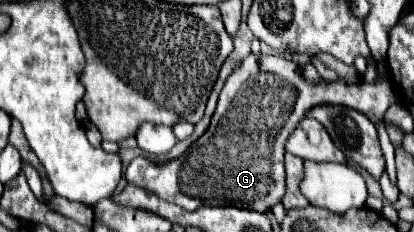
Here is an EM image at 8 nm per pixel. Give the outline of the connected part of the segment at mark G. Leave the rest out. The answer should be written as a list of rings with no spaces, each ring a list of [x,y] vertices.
[[[249,54],[239,68],[233,70],[233,74],[227,78],[219,102],[215,108],[215,114],[211,118],[211,124],[207,132],[195,140],[179,158],[167,160],[163,164],[151,162],[149,158],[135,158],[125,174],[129,182],[135,182],[157,196],[163,196],[163,200],[171,200],[187,210],[197,210],[201,206],[235,206],[255,212],[269,212],[281,198],[285,196],[285,166],[283,166],[283,154],[285,144],[291,132],[297,128],[297,124],[307,116],[307,112],[315,106],[323,104],[339,104],[353,108],[361,114],[365,114],[371,122],[383,122],[385,110],[397,100],[397,88],[391,80],[379,78],[377,84],[363,82],[361,86],[349,86],[343,80],[329,82],[323,86],[315,86],[299,76],[299,66],[281,58],[281,56],[267,56],[267,54]]]

